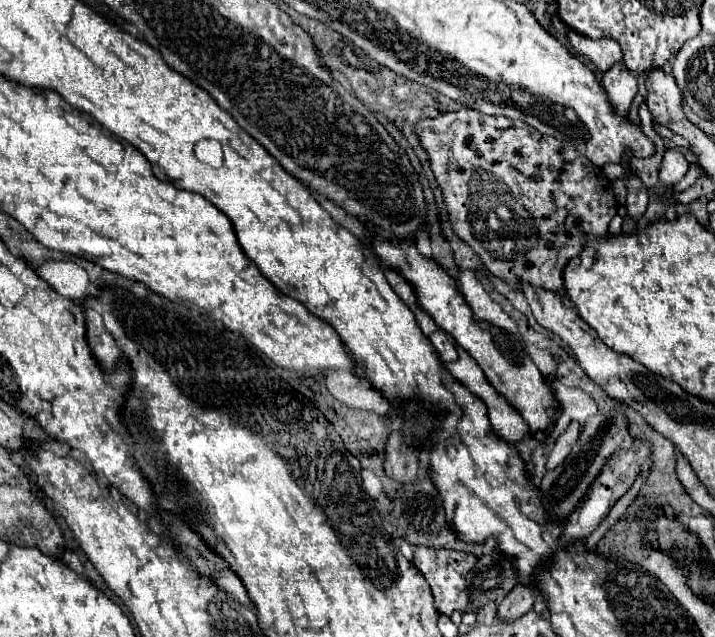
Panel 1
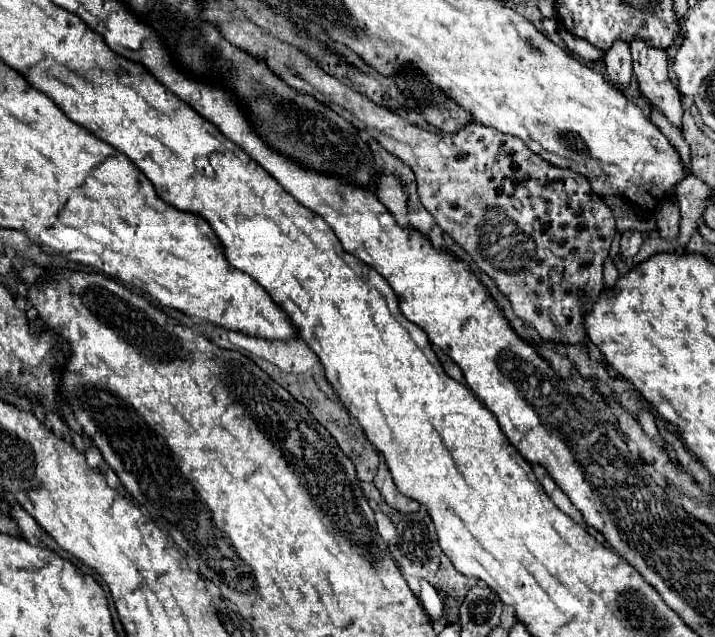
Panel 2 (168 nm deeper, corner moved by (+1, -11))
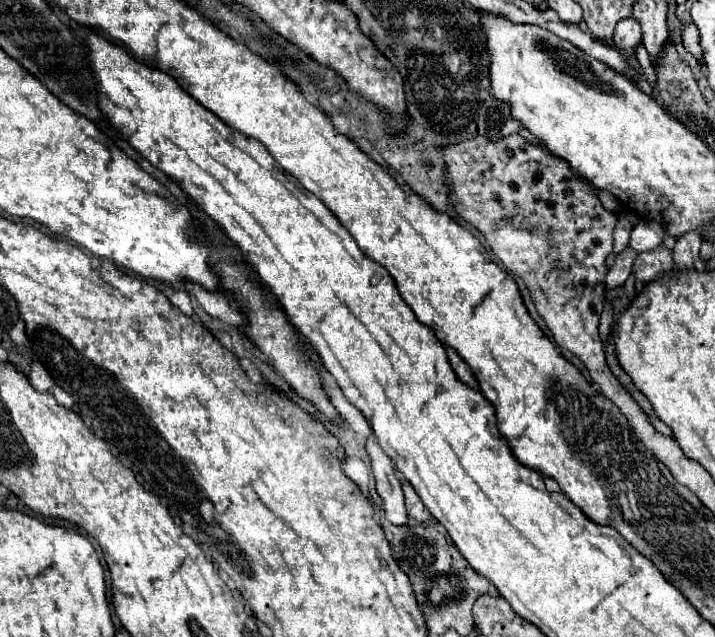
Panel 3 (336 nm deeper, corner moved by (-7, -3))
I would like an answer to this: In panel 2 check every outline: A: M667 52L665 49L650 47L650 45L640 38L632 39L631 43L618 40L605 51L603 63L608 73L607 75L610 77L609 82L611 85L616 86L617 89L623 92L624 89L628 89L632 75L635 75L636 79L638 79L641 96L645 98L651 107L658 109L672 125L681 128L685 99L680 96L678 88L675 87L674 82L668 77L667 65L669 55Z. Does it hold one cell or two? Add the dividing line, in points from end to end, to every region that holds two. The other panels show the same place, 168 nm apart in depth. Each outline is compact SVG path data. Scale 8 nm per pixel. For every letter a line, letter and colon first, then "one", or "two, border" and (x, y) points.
A: two, border (629, 43), (632, 59), (633, 74)

